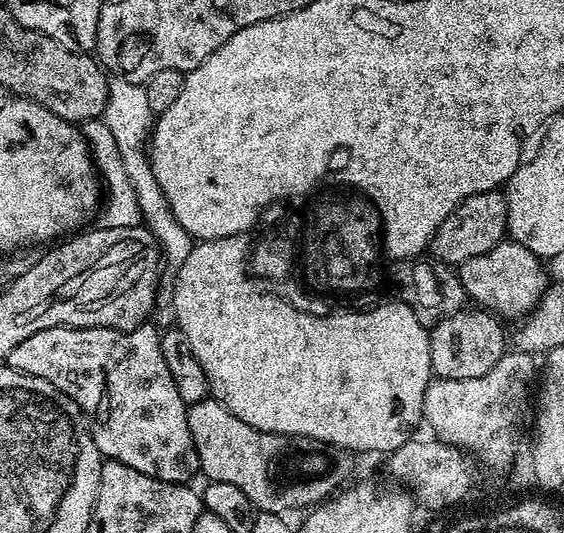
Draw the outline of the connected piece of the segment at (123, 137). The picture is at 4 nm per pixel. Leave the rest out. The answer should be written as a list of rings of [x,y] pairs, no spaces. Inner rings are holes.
[[[114,78],[108,88],[108,100],[102,113],[101,120],[112,132],[116,140],[117,150],[120,152],[124,169],[131,180],[132,189],[136,192],[137,203],[142,213],[142,223],[152,236],[158,241],[161,261],[170,269],[170,272],[177,272],[180,264],[188,260],[188,252],[196,244],[196,240],[184,228],[180,228],[180,220],[172,212],[168,204],[168,196],[164,196],[164,188],[152,176],[152,164],[150,163],[150,152],[148,139],[151,130],[154,128],[155,115],[152,108],[148,108],[148,92],[145,85],[140,82],[129,82],[123,78]]]

